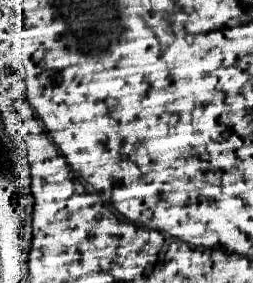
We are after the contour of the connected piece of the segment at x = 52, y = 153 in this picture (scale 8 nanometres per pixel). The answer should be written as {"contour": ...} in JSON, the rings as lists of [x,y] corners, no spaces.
{"contour":[[[36,123],[34,129],[30,129],[28,135],[24,135],[24,143],[26,143],[26,157],[30,161],[44,161],[44,159],[52,159],[58,155],[58,149],[54,143],[50,143],[50,139],[46,137],[38,137],[36,135],[44,135],[44,127],[40,123]]]}

